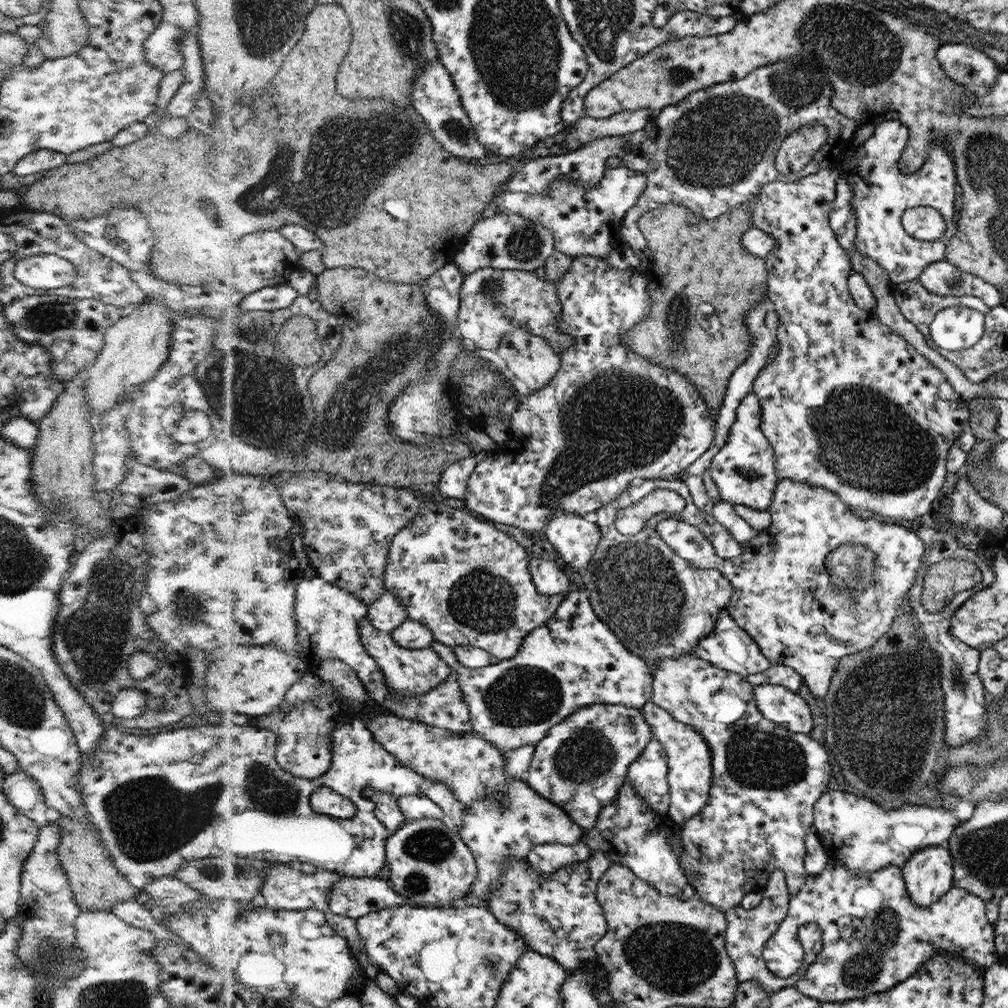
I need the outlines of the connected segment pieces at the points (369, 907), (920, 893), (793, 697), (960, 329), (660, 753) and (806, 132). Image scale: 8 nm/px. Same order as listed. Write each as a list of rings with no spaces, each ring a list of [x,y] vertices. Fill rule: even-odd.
[[[347,877],[329,894],[330,912],[357,920],[386,908],[412,905],[393,885],[378,877]]]
[[[945,844],[927,847],[901,866],[907,893],[926,909],[948,893],[955,882],[955,860]]]
[[[778,685],[755,686],[753,693],[759,709],[772,722],[797,733],[812,730],[812,713],[798,693]]]
[[[959,305],[936,313],[929,324],[929,335],[936,346],[948,351],[960,351],[973,347],[986,328],[985,314]]]
[[[652,738],[642,756],[630,766],[626,780],[626,784],[633,786],[651,804],[652,810],[663,815],[667,814],[671,802],[668,764],[669,758],[663,744]]]
[[[808,123],[790,134],[782,142],[782,148],[778,150],[775,158],[782,175],[802,170],[813,160],[827,141],[828,135],[827,128],[820,123]]]

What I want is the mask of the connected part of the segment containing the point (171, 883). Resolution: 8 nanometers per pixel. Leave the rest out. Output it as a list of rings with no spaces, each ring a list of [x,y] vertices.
[[[160,876],[148,882],[145,899],[152,899],[163,908],[172,909],[202,899],[202,894],[193,890],[176,876]]]

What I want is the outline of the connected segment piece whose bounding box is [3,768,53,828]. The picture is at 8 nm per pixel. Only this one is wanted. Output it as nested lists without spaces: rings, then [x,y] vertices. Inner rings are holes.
[[[19,768],[14,774],[4,775],[3,789],[9,802],[32,819],[39,828],[53,818],[40,783],[24,770]]]

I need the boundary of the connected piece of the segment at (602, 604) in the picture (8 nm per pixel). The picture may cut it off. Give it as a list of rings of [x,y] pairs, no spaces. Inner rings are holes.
[[[674,478],[650,479],[640,482],[624,490],[618,500],[595,511],[592,517],[602,531],[602,540],[596,549],[595,557],[582,573],[584,586],[586,586],[591,605],[599,619],[614,630],[620,643],[624,643],[624,646],[628,647],[633,654],[644,658],[650,667],[654,667],[654,662],[663,660],[663,658],[678,658],[681,654],[691,654],[694,648],[698,647],[703,639],[715,629],[719,614],[726,608],[728,601],[731,600],[731,594],[734,592],[732,583],[715,568],[700,569],[680,558],[680,555],[676,554],[675,550],[659,537],[656,520],[652,521],[652,526],[648,526],[648,530],[644,530],[644,534],[640,534],[640,538],[632,538],[628,533],[622,534],[615,527],[615,518],[621,509],[635,505],[656,489],[668,489],[684,498],[686,508],[675,519],[697,526],[706,537],[711,538],[717,554],[724,557],[738,557],[743,551],[740,543],[726,528],[718,521],[714,522],[714,517],[706,516],[694,505],[690,488],[685,485],[684,481],[680,482]]]

